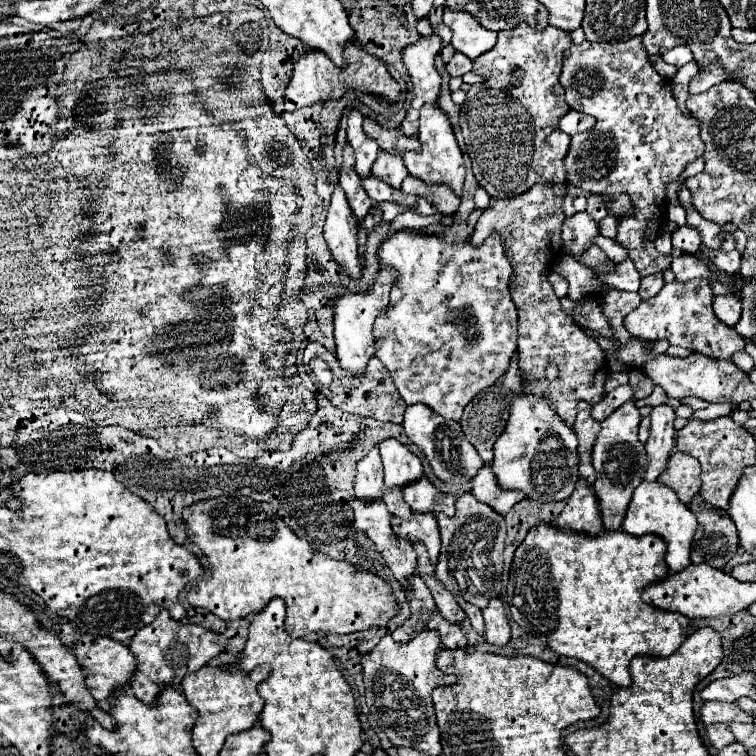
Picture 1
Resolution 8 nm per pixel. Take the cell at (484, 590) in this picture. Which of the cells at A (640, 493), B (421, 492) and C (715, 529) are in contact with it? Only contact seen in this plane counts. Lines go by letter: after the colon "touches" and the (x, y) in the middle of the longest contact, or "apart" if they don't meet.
A: apart
B: touches (445, 513)
C: apart

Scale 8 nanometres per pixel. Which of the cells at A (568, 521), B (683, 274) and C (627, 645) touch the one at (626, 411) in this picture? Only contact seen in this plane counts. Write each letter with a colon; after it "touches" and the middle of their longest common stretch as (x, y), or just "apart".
A: touches (599, 506)
B: apart
C: touches (612, 530)

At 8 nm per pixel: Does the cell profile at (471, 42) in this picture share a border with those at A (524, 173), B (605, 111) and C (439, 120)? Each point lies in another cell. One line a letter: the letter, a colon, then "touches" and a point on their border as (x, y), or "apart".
A: touches (489, 49)
B: apart
C: apart

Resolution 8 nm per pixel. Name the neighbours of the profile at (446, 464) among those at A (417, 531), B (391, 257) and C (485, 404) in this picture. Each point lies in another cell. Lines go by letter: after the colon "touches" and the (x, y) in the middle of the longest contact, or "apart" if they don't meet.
A: apart
B: touches (434, 411)
C: touches (470, 442)

